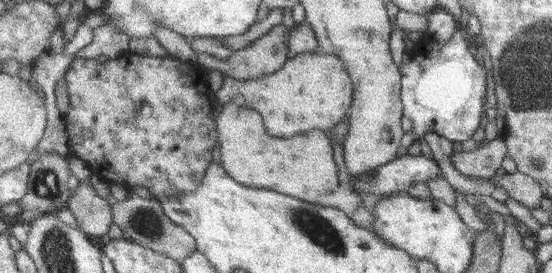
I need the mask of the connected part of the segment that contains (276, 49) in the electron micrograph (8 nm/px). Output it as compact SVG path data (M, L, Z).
M285 25L272 27L266 35L255 40L244 49L232 53L230 60L223 60L207 53L198 53L198 63L211 70L219 70L227 76L241 80L260 78L280 71L289 58L290 29Z

